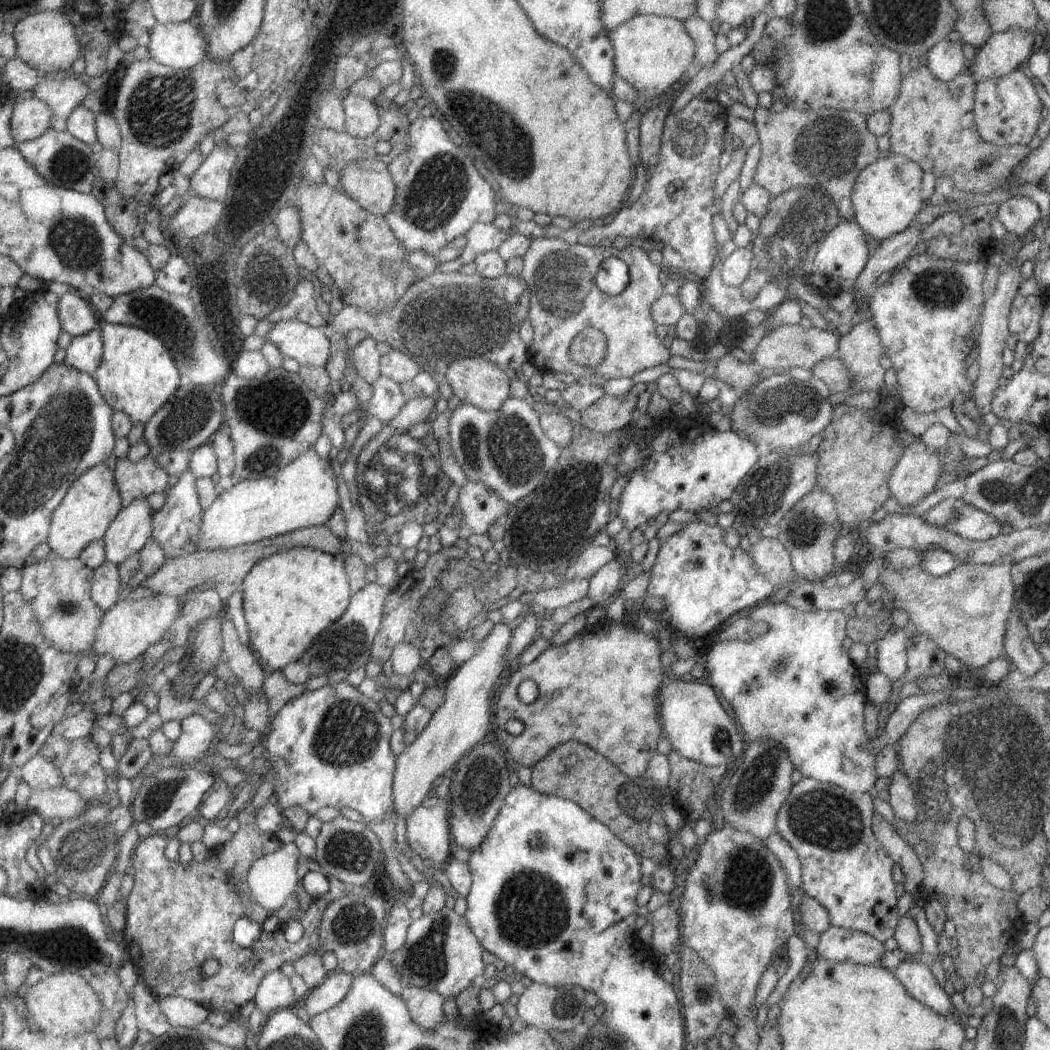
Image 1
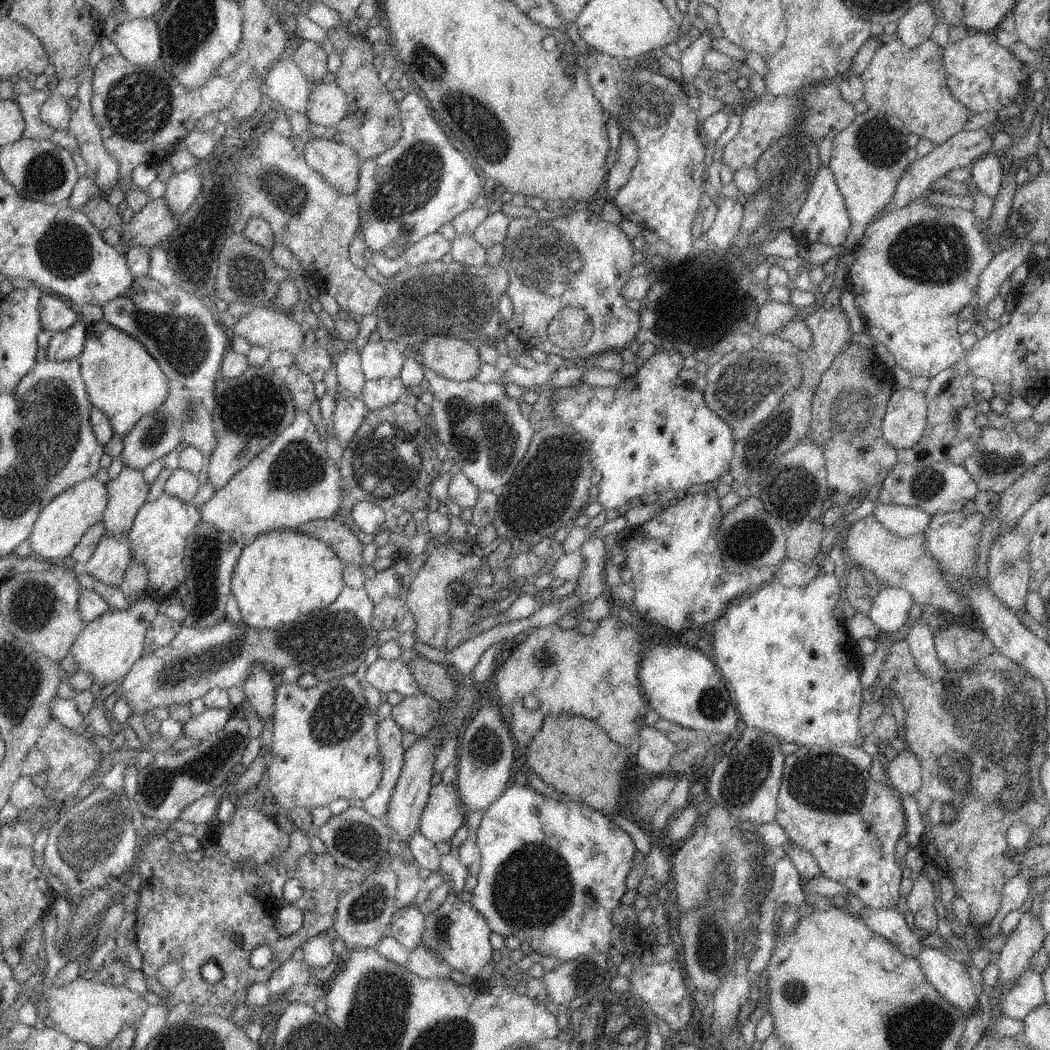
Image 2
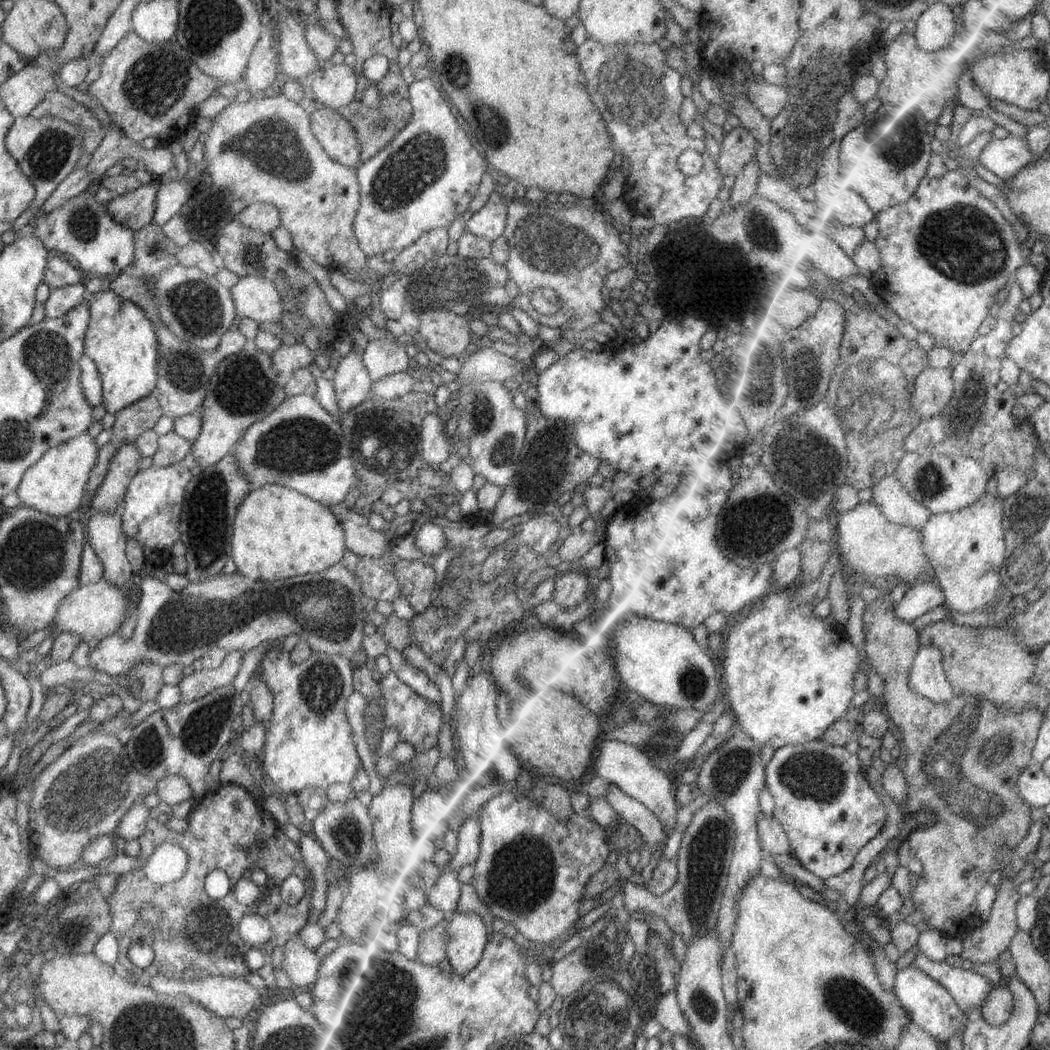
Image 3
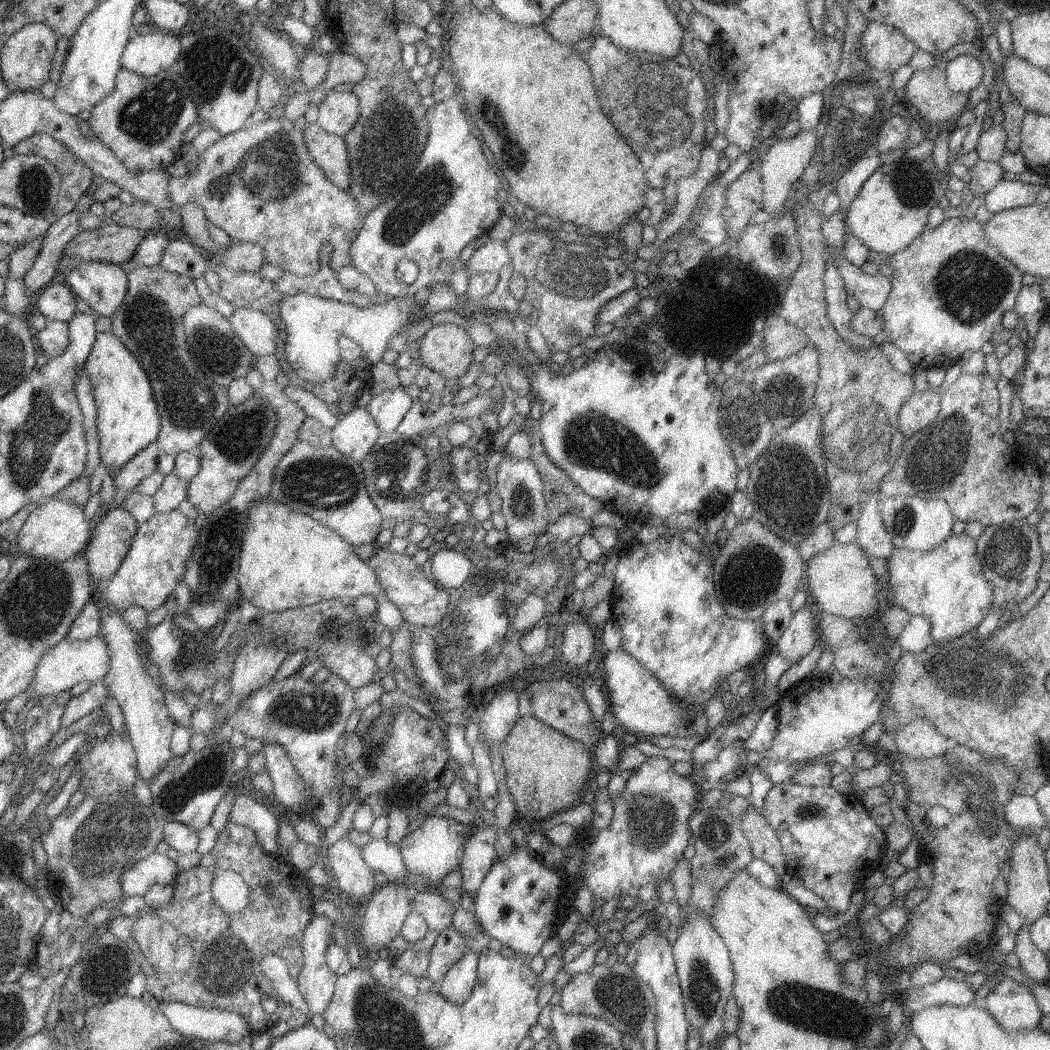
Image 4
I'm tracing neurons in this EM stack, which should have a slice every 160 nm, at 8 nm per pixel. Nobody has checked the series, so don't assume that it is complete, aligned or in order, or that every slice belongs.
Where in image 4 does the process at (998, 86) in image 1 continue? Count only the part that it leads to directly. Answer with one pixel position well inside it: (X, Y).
(1043, 141)

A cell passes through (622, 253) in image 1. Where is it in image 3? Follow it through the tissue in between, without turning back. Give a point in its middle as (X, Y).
(569, 250)

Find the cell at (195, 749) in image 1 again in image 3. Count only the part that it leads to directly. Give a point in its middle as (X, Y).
(194, 688)

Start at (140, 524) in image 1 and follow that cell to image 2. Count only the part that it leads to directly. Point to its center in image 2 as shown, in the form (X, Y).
(109, 565)

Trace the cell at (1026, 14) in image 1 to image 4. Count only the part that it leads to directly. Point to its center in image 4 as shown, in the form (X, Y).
(930, 17)

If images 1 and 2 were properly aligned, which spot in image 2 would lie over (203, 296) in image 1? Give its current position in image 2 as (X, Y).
(184, 290)

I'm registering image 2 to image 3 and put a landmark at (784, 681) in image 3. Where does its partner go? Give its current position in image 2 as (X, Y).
(789, 685)

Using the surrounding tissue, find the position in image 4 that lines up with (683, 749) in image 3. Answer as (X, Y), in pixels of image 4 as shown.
(689, 789)

